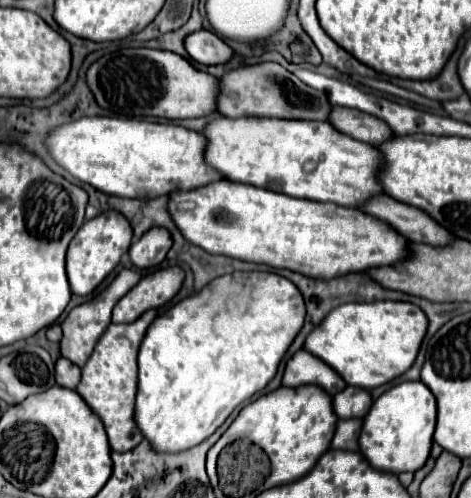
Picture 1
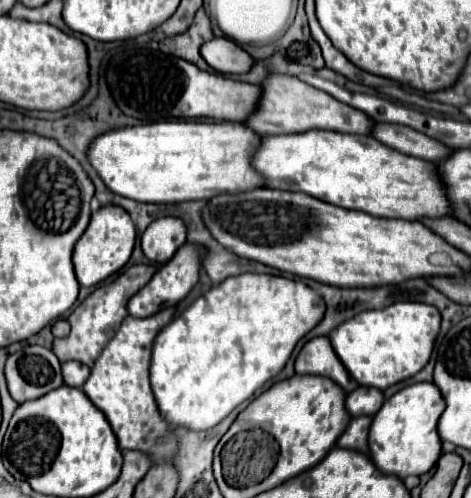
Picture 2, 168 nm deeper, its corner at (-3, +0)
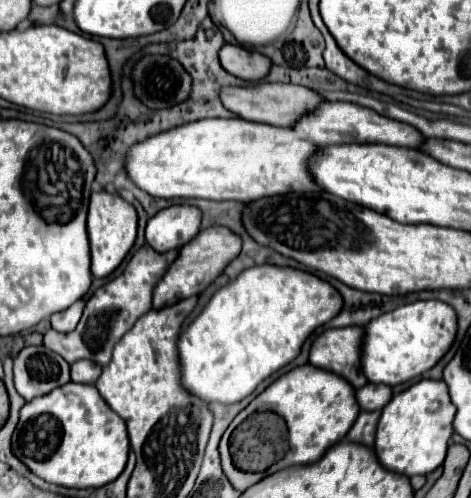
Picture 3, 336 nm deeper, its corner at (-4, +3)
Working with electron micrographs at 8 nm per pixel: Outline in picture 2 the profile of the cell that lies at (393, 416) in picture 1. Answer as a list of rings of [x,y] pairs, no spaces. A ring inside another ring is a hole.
[[[414,383],[398,393],[394,393],[372,419],[368,447],[374,465],[382,473],[398,475],[406,479],[408,475],[422,475],[434,467],[440,457],[440,437],[436,423],[444,411],[446,403],[440,389],[434,383]]]

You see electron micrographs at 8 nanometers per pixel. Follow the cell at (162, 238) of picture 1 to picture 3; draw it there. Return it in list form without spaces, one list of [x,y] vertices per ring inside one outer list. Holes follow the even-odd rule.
[[[175,204],[149,218],[145,228],[147,244],[157,252],[181,248],[191,242],[201,226],[201,210],[189,204]]]

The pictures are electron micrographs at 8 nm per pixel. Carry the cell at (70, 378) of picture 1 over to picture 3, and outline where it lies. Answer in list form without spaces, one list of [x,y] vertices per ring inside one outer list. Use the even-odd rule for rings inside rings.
[[[79,360],[71,364],[71,380],[81,382],[81,384],[93,384],[101,376],[103,368],[95,364],[93,360]]]

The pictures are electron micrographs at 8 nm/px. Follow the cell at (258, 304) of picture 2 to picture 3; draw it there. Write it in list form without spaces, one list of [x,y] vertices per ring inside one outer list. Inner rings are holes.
[[[253,266],[243,270],[233,282],[223,286],[179,338],[179,358],[183,386],[205,402],[233,404],[249,396],[265,378],[287,366],[301,352],[303,342],[323,324],[339,314],[343,298],[319,276],[291,266]]]

